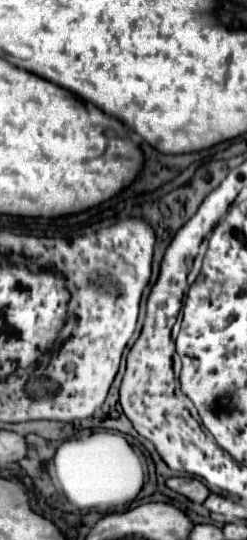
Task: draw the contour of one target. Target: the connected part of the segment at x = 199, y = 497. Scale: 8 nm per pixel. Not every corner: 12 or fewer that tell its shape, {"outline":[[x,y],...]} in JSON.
{"outline":[[171,477],[165,485],[195,503],[203,503],[209,489],[197,477]]}

